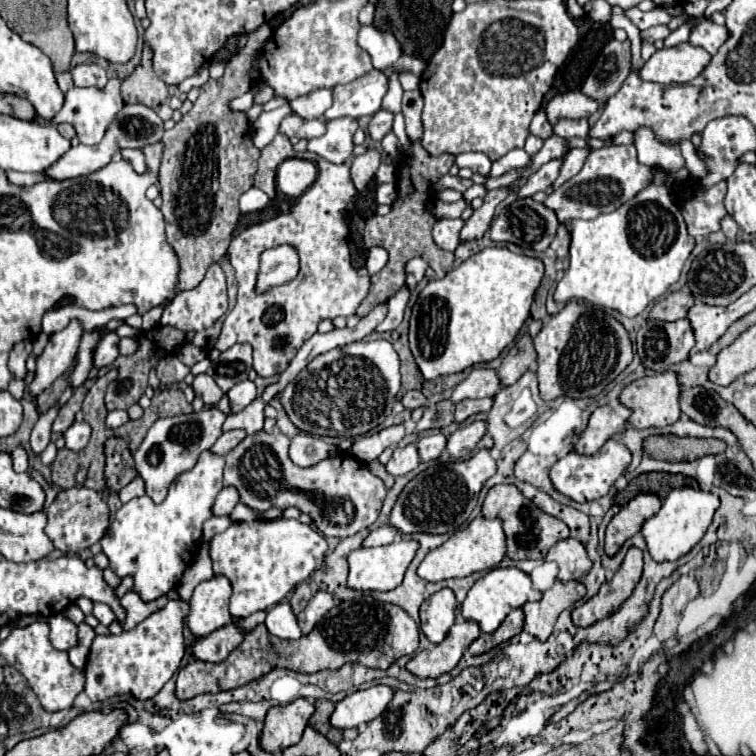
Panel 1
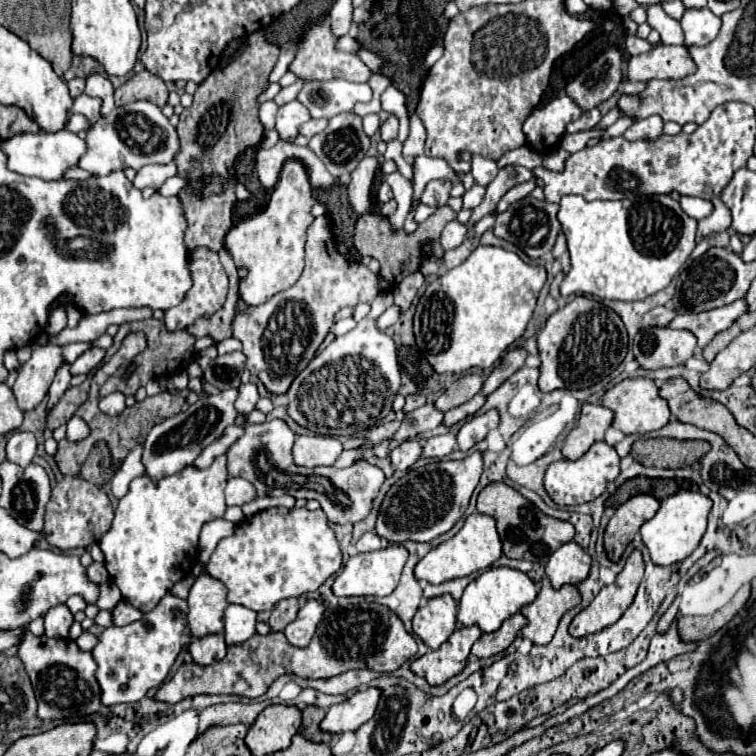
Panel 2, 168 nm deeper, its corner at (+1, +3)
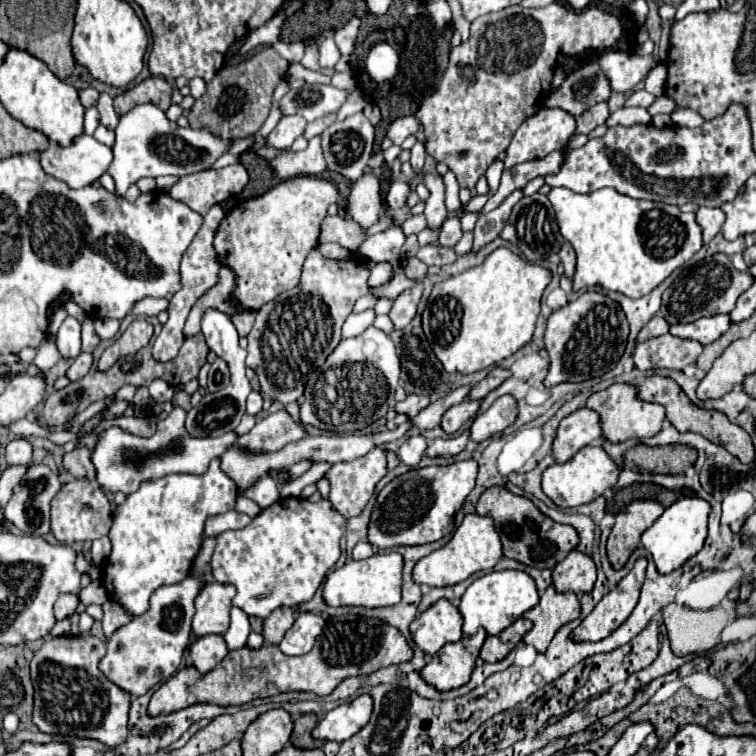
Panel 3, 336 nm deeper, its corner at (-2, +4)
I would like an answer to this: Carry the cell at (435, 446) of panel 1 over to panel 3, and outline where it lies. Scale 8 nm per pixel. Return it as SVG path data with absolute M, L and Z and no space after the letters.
M463 431L459 435L451 435L445 439L433 439L427 447L427 455L429 457L455 457L457 453L461 453L465 449L469 441L469 433Z

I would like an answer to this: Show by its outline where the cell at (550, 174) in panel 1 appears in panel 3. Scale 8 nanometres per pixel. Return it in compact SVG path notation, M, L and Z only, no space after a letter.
M513 191L497 209L489 211L489 213L481 213L475 225L475 239L473 239L473 251L477 251L479 247L483 247L485 243L493 241L495 237L499 237L503 225L507 223L513 205L523 197L523 191Z

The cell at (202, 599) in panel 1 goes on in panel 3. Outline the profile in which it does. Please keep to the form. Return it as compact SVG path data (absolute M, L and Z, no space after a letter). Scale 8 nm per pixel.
M207 583L201 587L195 599L195 617L193 633L197 637L219 633L223 635L229 627L229 609L231 599L235 597L235 587L221 583Z

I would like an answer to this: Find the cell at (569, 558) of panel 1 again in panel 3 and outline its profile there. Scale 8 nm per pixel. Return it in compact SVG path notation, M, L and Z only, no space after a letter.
M573 549L553 567L553 585L559 593L589 593L595 585L595 563L589 555Z

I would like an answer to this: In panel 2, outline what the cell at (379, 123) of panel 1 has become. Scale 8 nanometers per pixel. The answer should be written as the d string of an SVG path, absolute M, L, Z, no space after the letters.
M390 116L390 118L380 126L380 134L382 134L382 140L384 140L384 142L396 140L396 136L398 136L398 118L396 118L396 116Z

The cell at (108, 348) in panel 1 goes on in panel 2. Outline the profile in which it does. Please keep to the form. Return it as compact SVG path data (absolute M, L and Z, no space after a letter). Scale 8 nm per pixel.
M92 348L88 352L84 352L82 356L78 356L70 368L70 374L72 376L78 376L78 374L88 374L90 370L94 370L104 358L104 350L102 348Z

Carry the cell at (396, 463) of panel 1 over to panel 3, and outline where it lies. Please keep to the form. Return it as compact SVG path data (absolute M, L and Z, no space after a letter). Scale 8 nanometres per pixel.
M413 435L413 437L409 437L409 439L401 445L401 449L397 451L397 457L401 459L403 465L417 467L419 461L421 461L421 457L423 457L423 453L425 453L425 449L427 449L425 437L423 437L423 435Z

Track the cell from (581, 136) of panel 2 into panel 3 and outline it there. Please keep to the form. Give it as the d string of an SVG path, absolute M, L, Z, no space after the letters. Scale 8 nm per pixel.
M623 107L623 109L617 109L615 113L611 113L605 125L607 127L615 127L615 125L633 127L633 125L649 125L649 123L651 123L651 115L647 113L647 109Z

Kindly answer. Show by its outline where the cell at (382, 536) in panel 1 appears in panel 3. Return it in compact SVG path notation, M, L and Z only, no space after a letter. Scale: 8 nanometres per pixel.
M359 541L355 547L353 547L353 559L367 559L375 553L375 547L369 543L369 541Z

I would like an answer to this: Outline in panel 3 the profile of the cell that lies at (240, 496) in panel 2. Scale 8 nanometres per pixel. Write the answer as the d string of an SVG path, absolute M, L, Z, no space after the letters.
M261 477L251 487L239 491L239 495L253 499L261 509L265 509L279 499L279 485L271 477Z

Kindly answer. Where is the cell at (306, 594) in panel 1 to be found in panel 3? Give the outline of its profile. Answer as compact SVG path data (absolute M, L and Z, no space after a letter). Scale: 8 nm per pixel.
M279 607L275 609L263 623L263 637L265 637L265 643L273 643L277 645L283 635L287 633L287 629L293 625L295 621L295 611L291 607Z

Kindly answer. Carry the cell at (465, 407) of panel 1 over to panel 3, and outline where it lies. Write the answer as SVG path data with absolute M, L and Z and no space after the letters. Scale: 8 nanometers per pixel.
M467 399L467 401L451 407L451 409L443 415L443 423L441 423L441 427L445 429L445 433L449 433L449 435L457 433L469 419L473 419L473 417L477 415L479 405L481 405L479 401Z

